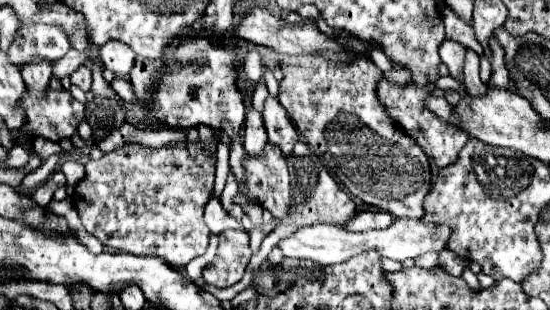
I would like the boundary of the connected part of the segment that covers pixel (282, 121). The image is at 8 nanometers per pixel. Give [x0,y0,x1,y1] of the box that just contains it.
[263,97,299,157]

